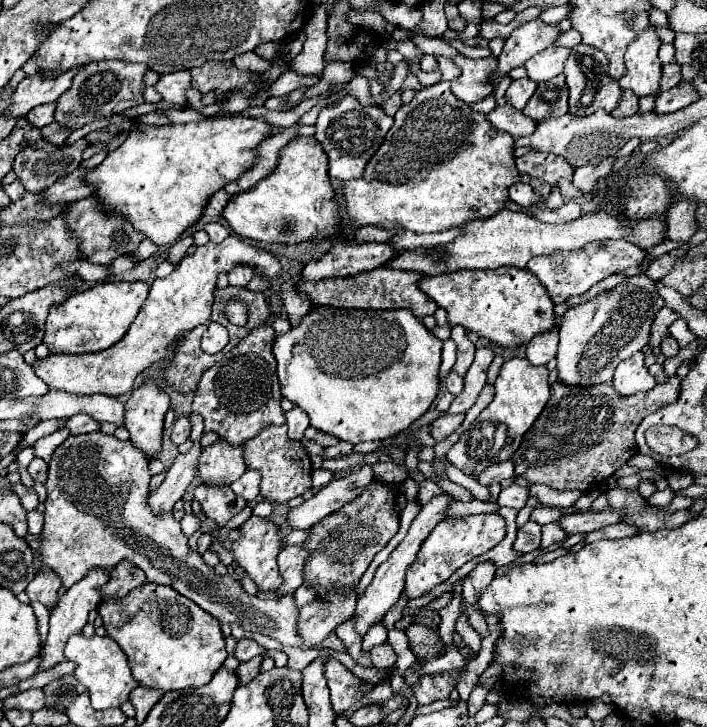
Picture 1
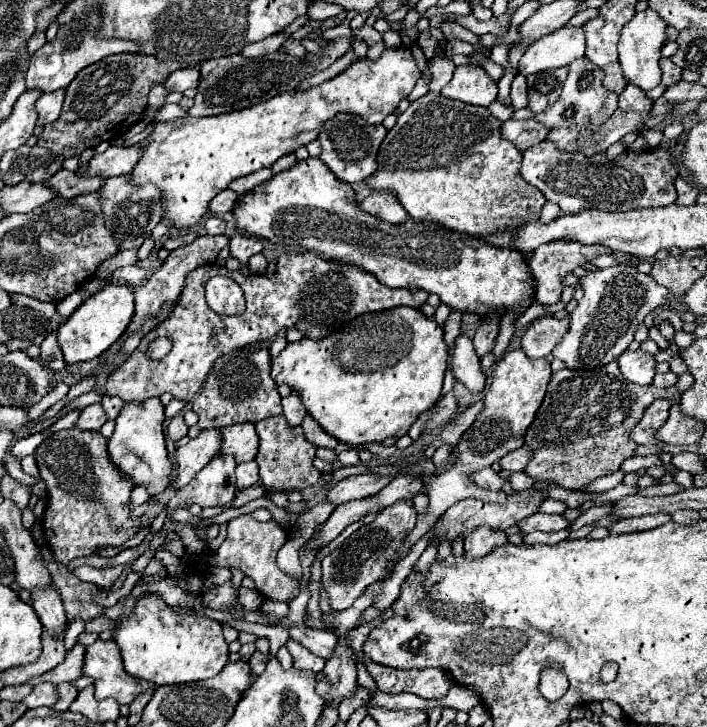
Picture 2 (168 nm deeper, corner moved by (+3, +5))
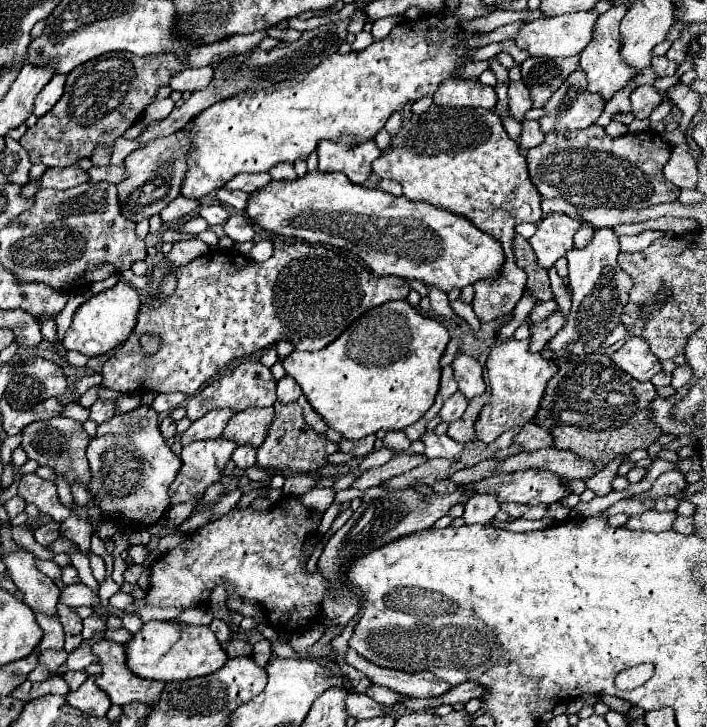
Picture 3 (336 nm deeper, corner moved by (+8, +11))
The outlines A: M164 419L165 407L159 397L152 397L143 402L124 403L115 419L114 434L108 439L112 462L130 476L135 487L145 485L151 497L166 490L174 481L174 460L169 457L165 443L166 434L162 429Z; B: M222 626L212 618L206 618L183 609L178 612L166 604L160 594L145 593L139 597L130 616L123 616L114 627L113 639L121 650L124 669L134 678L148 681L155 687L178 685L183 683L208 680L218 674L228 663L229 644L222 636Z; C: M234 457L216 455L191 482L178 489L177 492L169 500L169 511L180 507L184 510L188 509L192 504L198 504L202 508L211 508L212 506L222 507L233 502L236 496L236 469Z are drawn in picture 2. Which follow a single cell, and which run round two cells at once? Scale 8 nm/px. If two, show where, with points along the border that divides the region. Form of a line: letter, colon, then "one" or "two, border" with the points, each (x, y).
A: one
B: one
C: one

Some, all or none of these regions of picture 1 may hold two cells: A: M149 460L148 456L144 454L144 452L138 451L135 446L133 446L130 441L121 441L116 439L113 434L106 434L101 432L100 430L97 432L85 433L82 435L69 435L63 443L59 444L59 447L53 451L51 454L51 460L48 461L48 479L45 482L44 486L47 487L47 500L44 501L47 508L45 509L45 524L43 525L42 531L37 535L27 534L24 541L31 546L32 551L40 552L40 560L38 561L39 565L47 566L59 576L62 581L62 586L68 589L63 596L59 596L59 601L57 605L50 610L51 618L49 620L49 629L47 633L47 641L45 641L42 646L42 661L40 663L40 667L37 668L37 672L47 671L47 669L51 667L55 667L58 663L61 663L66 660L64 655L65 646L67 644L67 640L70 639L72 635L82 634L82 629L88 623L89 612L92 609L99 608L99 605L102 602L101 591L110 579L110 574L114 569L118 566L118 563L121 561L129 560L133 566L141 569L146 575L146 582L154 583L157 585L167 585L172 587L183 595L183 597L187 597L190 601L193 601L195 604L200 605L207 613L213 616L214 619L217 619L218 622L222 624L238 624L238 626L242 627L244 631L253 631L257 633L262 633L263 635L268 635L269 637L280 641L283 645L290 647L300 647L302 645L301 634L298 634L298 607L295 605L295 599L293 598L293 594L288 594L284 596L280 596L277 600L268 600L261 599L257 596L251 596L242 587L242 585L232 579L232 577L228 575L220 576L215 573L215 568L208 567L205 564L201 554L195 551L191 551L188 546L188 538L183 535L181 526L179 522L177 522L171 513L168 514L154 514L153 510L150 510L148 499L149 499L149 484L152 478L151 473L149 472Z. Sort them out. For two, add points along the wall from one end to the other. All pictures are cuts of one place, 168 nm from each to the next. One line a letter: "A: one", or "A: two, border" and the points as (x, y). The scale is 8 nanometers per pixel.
A: two, border (110, 573), (104, 567), (93, 567), (68, 590)

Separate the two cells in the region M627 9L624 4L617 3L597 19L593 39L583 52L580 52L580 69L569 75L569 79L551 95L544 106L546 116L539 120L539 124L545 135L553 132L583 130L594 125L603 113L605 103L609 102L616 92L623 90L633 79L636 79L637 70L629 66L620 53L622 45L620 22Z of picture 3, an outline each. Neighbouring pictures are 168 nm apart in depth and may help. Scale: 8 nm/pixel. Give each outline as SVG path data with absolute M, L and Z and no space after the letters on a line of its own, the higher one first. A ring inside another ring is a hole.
M617 3L601 14L594 26L593 39L583 52L580 52L580 70L586 77L587 92L601 96L604 103L609 102L616 92L623 90L638 75L637 70L629 66L620 53L622 45L620 22L627 13L627 9L624 4Z
M577 69L544 106L546 116L539 120L545 135L589 128L601 116L605 103L601 96L587 92L586 77Z

